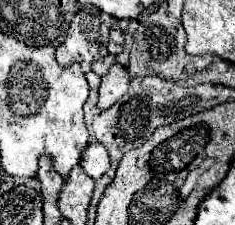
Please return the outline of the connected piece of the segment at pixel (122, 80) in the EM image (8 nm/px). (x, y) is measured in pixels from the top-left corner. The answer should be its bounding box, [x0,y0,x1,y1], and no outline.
[96,63,130,111]

